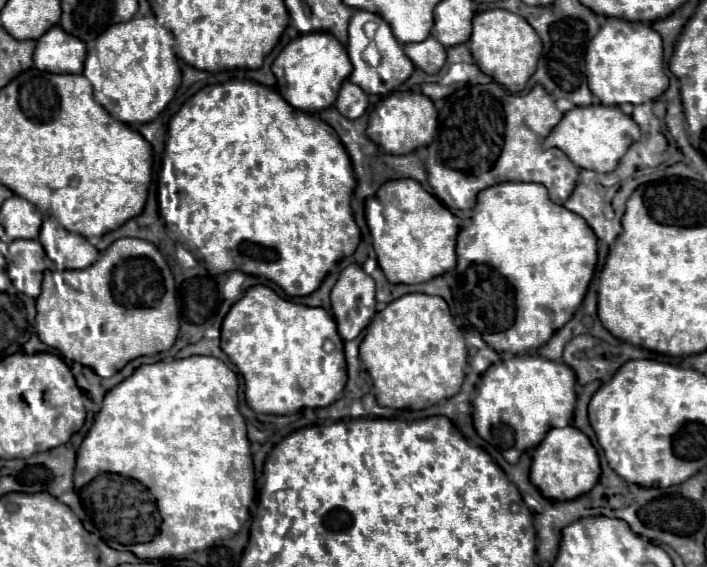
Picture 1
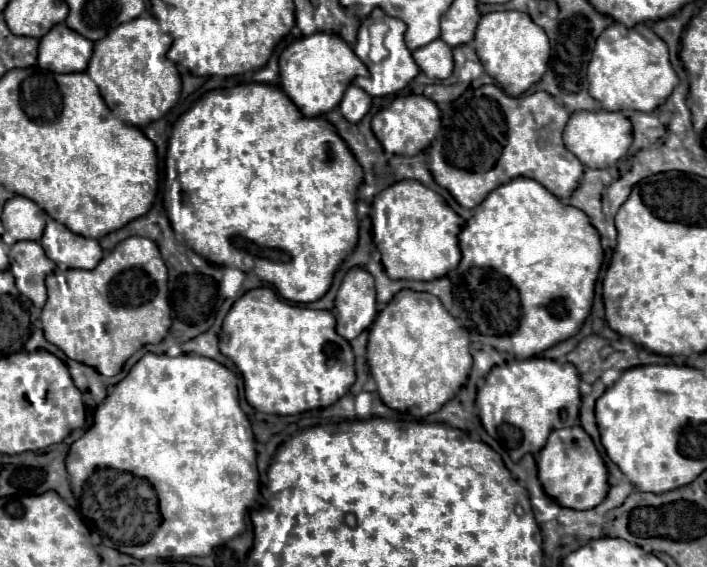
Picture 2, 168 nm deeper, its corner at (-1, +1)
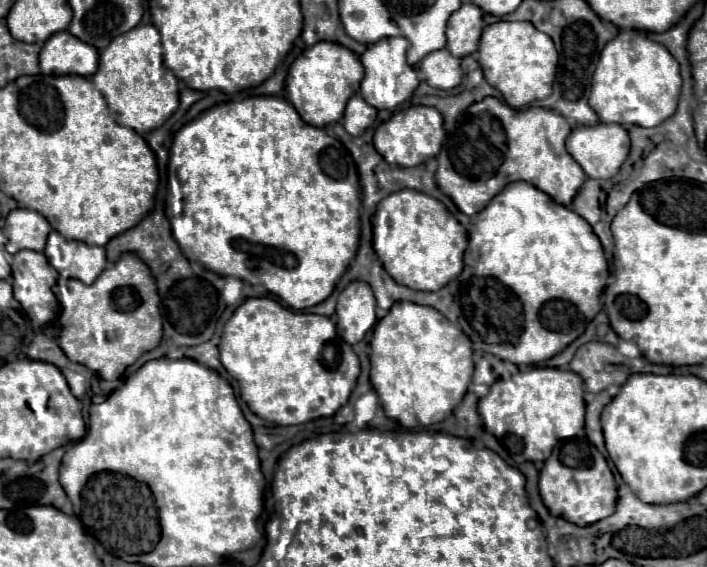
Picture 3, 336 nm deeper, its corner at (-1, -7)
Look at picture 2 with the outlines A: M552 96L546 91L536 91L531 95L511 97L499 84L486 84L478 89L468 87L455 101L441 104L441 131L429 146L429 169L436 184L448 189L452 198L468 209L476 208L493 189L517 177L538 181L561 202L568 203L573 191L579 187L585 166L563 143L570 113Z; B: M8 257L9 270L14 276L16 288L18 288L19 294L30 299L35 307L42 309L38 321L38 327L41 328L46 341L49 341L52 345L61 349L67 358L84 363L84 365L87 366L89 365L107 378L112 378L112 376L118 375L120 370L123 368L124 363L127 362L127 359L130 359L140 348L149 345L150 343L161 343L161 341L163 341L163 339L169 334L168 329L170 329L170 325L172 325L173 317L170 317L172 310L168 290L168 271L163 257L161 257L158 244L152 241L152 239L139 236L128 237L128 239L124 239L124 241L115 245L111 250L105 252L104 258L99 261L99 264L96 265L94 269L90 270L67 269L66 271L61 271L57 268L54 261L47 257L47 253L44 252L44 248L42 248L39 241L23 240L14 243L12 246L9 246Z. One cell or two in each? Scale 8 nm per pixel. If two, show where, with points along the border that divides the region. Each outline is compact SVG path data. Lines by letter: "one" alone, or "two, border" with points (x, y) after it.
A: one
B: two, border (56, 268), (45, 278), (46, 299), (42, 308)

